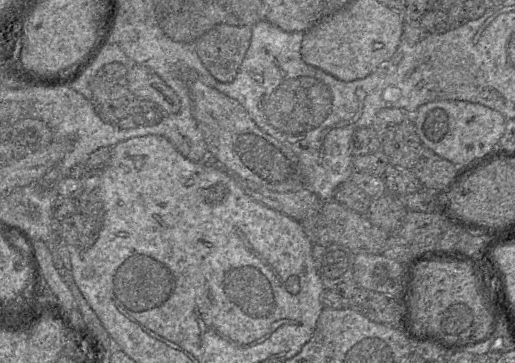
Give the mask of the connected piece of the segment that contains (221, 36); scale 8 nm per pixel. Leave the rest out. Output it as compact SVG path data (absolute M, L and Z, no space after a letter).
M220 24L195 42L198 57L219 82L234 80L242 64L251 40L251 26Z

